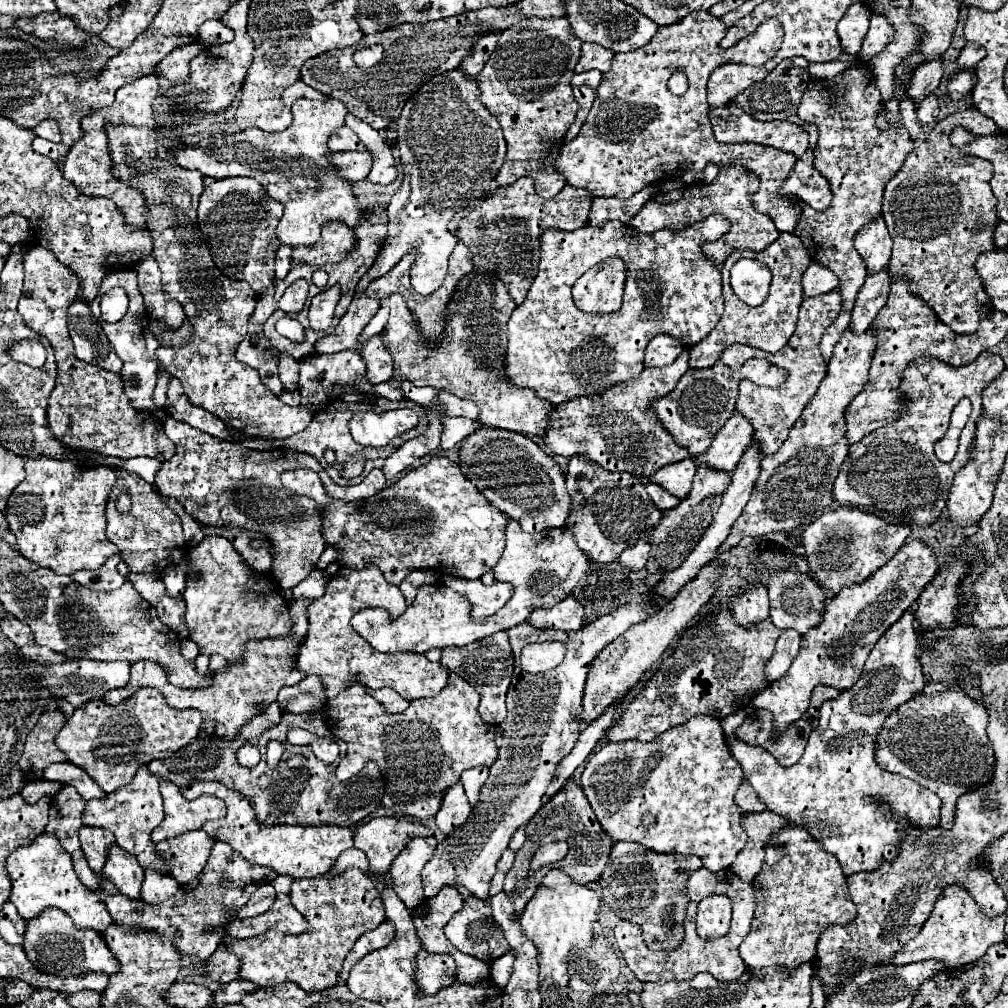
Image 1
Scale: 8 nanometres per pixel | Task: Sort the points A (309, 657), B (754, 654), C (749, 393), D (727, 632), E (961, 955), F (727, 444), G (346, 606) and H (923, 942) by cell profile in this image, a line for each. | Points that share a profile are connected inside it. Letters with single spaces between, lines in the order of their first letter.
A G
B D
C
E H
F

